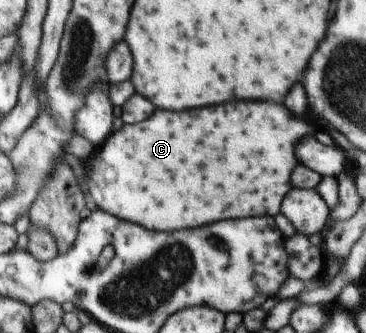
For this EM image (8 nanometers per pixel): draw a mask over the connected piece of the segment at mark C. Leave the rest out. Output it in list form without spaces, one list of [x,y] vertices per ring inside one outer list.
[[[232,101],[228,105],[216,105],[216,107],[206,107],[206,109],[198,109],[198,111],[196,109],[186,111],[186,117],[188,117],[186,119],[186,139],[190,139],[190,141],[184,141],[184,135],[182,135],[184,113],[162,111],[162,109],[156,109],[156,113],[152,113],[152,117],[148,121],[142,121],[142,123],[136,123],[136,125],[123,125],[122,129],[111,132],[111,135],[107,137],[104,143],[91,154],[91,160],[89,161],[90,175],[88,175],[87,193],[92,195],[97,209],[106,213],[112,213],[116,217],[122,217],[126,221],[136,221],[138,225],[144,225],[146,229],[156,229],[156,231],[174,231],[174,229],[180,229],[180,227],[182,229],[184,227],[200,227],[200,225],[216,223],[220,219],[274,217],[281,213],[282,200],[293,188],[290,181],[292,171],[299,164],[299,159],[296,159],[296,145],[300,145],[300,141],[313,134],[310,119],[300,119],[290,109],[286,109],[284,105],[278,105],[278,103],[272,103],[272,101],[264,101],[264,103]]]

